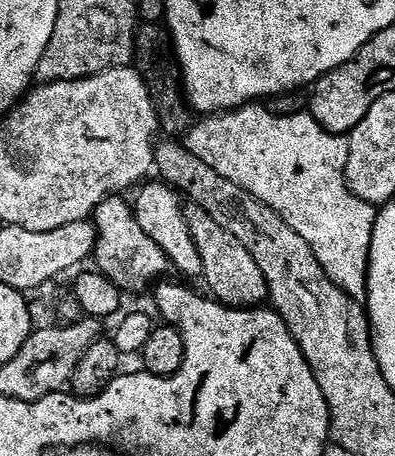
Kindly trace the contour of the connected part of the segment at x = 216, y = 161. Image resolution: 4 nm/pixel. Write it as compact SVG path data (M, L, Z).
M246 105L235 111L214 114L202 121L194 122L184 136L183 142L188 151L195 153L199 161L204 161L219 173L219 177L227 177L227 181L235 181L239 189L247 189L260 203L267 205L307 245L311 245L311 253L315 253L315 261L323 265L323 273L343 289L355 301L365 299L365 290L369 280L369 250L371 237L375 229L378 208L374 204L363 201L351 193L345 180L345 166L349 141L344 135L333 135L325 131L314 121L312 115L276 115L268 111L265 105Z

